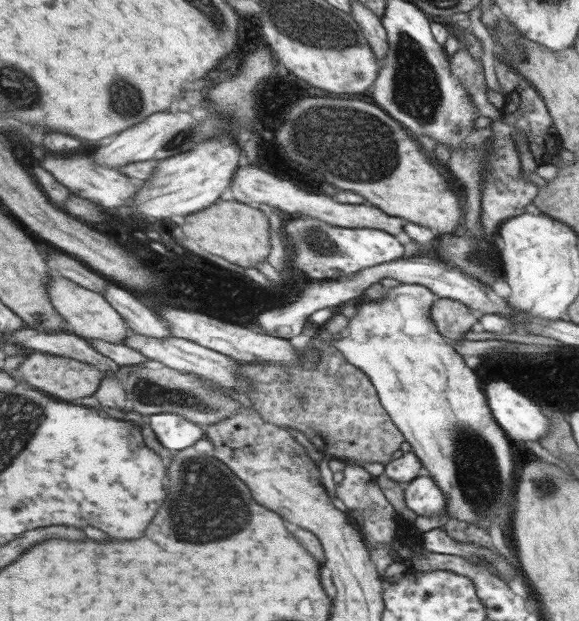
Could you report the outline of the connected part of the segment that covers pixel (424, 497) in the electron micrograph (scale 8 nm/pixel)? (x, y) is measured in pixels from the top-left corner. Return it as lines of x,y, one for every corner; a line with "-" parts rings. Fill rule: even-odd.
417,477
403,488
406,507
418,517
438,517
444,511
446,499
428,477

